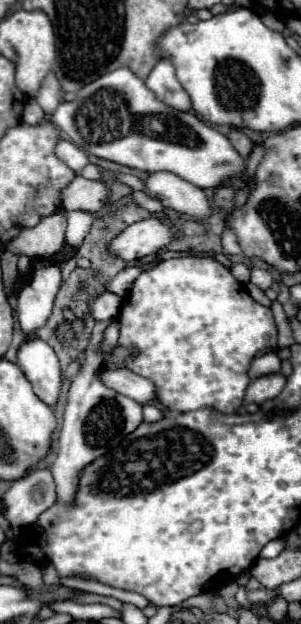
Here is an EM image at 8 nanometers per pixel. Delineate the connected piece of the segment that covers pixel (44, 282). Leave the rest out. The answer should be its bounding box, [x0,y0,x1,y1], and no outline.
[18,260,60,338]

